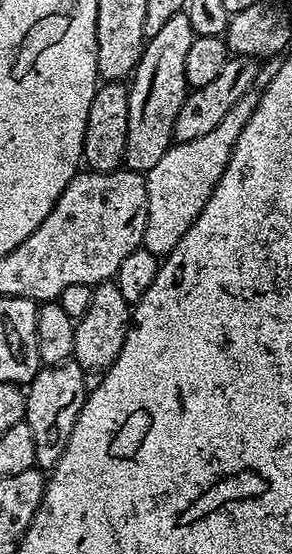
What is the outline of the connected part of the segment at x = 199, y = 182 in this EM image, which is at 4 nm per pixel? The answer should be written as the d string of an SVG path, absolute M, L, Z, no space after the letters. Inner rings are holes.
M250 89L240 96L240 100L234 102L232 109L204 136L197 140L187 142L174 142L160 156L160 161L152 164L150 170L145 171L146 187L148 188L148 220L144 228L142 246L148 252L159 256L165 256L180 244L184 232L192 228L192 224L200 216L204 204L208 204L208 196L216 188L224 168L230 163L230 157L234 151L236 140L240 132L244 132L244 124L252 116L252 112L258 106L260 97L257 89Z

